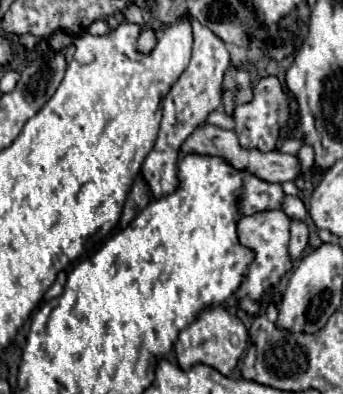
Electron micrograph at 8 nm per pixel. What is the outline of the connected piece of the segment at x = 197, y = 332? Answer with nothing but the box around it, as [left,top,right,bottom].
[174,307,248,377]

